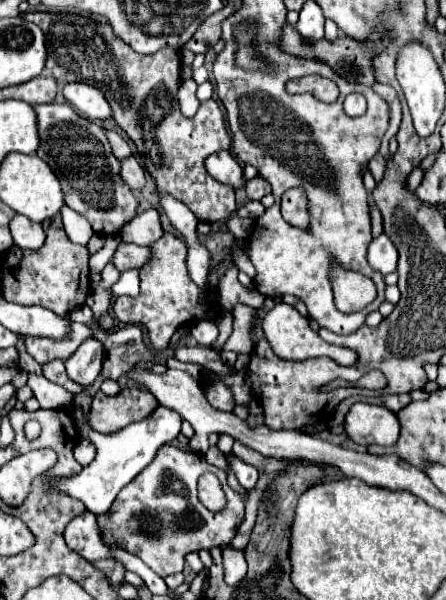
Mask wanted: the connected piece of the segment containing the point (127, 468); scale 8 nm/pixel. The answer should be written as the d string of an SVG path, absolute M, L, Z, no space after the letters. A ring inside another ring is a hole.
M157 407L147 419L143 419L139 423L131 423L125 429L121 429L117 433L109 433L109 435L97 433L95 429L91 429L83 421L77 421L77 425L79 425L81 437L85 437L85 439L93 441L93 445L97 445L95 461L91 465L87 465L81 473L71 475L71 477L45 477L43 479L43 491L75 497L75 499L83 501L85 507L95 515L107 513L111 503L115 501L117 493L127 483L131 483L131 479L141 469L145 469L153 461L157 449L169 441L177 439L177 435L181 433L181 417L167 407Z

